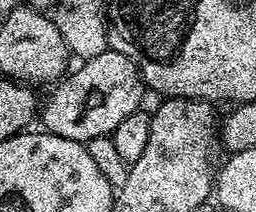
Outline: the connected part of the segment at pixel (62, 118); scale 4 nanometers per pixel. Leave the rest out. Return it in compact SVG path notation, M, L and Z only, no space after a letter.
M108 50L83 60L80 65L75 73L64 75L50 89L47 101L41 104L41 120L43 116L42 127L55 136L86 144L93 138L110 136L124 118L140 111L145 85L137 66L125 54Z

